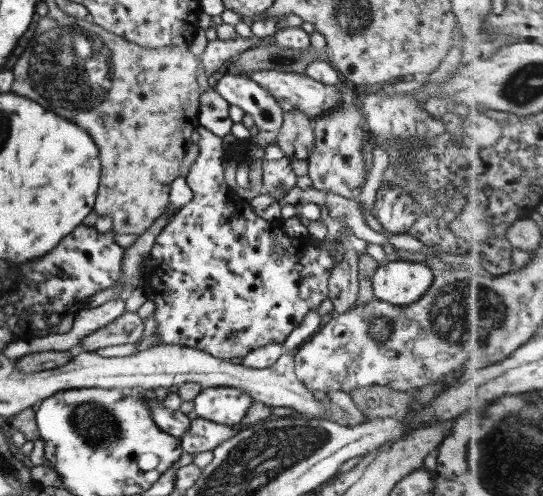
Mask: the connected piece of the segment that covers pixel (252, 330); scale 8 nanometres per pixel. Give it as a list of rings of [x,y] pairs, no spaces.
[[[200,125],[196,127],[196,130],[199,133],[199,140],[197,141],[198,154],[195,160],[193,160],[187,175],[184,177],[187,187],[191,190],[191,201],[180,206],[174,212],[174,215],[168,218],[169,222],[159,231],[159,234],[153,238],[151,250],[148,252],[149,257],[145,257],[142,262],[141,282],[143,283],[141,283],[141,288],[146,300],[150,300],[154,304],[154,311],[151,316],[155,318],[157,325],[153,334],[157,338],[161,338],[156,345],[193,347],[223,360],[242,358],[253,349],[265,346],[266,344],[281,345],[285,337],[301,322],[301,319],[310,310],[316,310],[319,303],[328,298],[328,278],[335,262],[329,248],[325,248],[323,240],[320,242],[311,240],[309,244],[305,242],[305,246],[303,246],[300,237],[288,237],[285,233],[282,233],[283,220],[281,218],[267,221],[259,218],[253,212],[253,209],[249,210],[249,206],[245,206],[245,214],[243,214],[241,211],[241,198],[237,198],[236,193],[233,194],[233,188],[227,187],[222,175],[221,157],[224,154],[224,150],[221,147],[221,137],[213,135]]]

